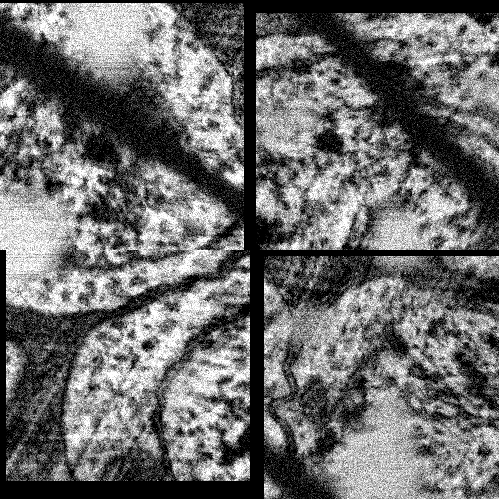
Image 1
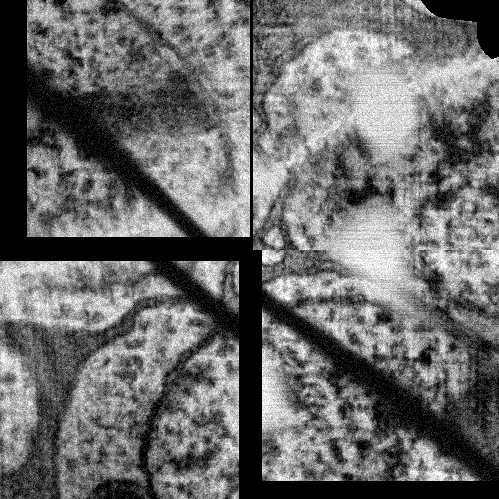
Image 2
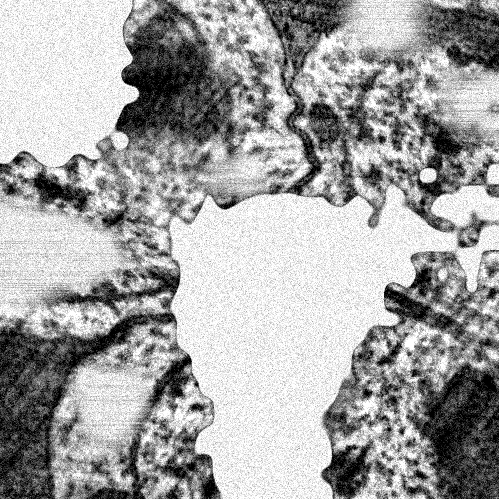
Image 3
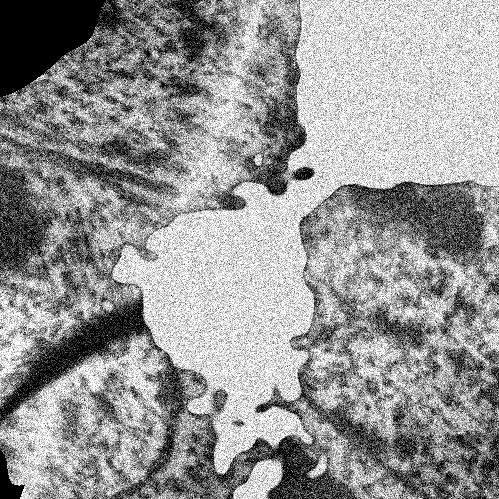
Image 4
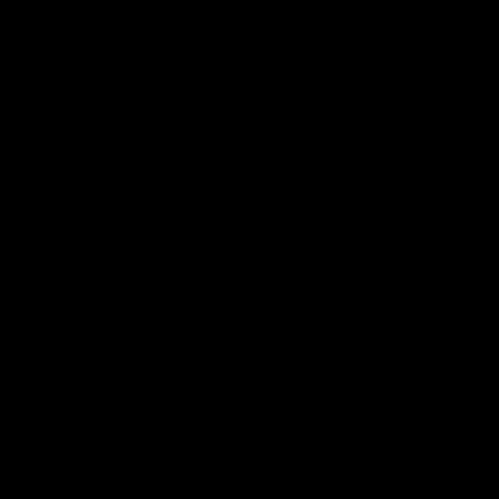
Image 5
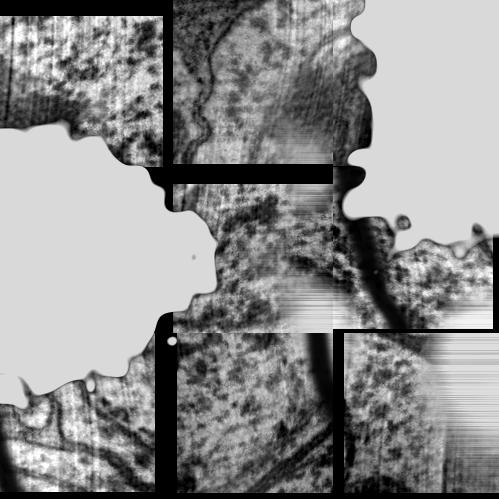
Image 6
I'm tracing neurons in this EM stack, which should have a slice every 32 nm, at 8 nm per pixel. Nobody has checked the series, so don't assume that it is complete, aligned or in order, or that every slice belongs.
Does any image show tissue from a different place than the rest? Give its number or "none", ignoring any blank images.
none

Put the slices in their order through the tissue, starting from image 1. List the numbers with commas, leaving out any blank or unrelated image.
1, 4, 3, 6, 2

